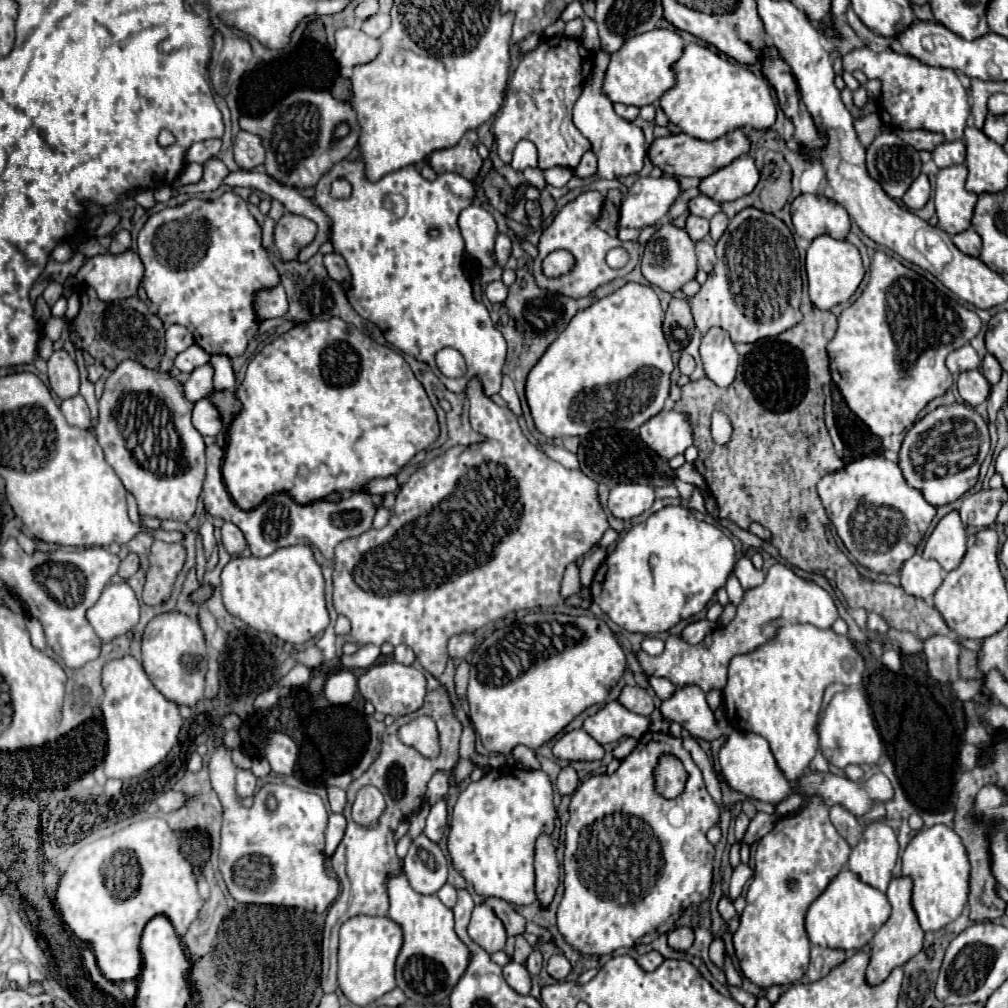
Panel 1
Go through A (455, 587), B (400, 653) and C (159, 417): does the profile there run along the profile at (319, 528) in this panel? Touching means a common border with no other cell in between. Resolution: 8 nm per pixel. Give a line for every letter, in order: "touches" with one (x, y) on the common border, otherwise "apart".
A: touches (346, 539)
B: apart
C: touches (205, 474)

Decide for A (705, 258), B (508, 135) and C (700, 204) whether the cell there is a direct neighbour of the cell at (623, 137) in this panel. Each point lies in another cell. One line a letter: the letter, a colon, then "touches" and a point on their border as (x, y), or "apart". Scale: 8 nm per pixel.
A: apart
B: touches (577, 100)
C: apart

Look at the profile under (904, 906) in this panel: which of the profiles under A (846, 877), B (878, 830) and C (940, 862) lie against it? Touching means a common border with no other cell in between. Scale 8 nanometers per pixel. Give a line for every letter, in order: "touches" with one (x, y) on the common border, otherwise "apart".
A: touches (887, 918)
B: touches (888, 884)
C: touches (911, 903)

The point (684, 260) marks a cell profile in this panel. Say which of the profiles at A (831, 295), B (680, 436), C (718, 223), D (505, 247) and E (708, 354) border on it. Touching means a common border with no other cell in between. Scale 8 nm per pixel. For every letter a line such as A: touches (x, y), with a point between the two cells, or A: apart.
A: apart
B: apart
C: apart
D: apart
E: apart

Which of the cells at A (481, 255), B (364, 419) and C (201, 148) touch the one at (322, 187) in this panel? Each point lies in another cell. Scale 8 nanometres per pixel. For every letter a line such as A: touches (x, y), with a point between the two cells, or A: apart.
A: touches (459, 214)
B: touches (394, 348)
C: apart

